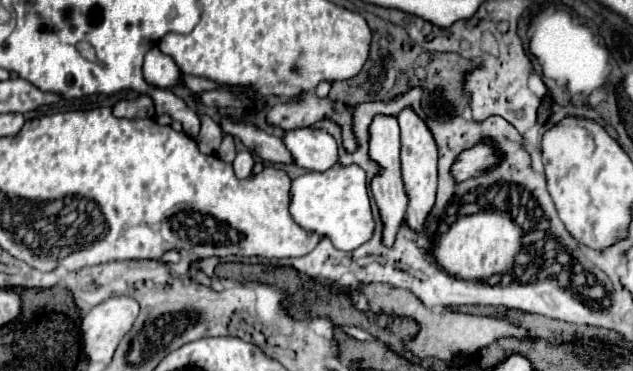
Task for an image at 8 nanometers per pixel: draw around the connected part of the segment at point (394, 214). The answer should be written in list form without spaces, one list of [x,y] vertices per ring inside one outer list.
[[[378,114],[372,118],[368,126],[368,156],[380,166],[380,172],[372,178],[370,190],[376,200],[380,220],[382,220],[382,244],[394,246],[394,240],[398,236],[400,226],[406,220],[406,208],[408,208],[408,194],[402,184],[402,172],[400,172],[400,128],[396,116]]]

